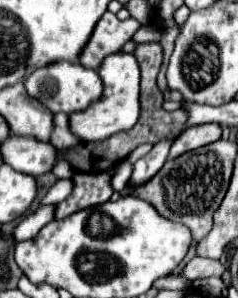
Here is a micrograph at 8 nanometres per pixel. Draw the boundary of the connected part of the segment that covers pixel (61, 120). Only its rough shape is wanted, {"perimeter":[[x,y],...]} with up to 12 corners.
{"perimeter":[[54,114],[54,133],[50,143],[70,149],[82,143],[69,128],[69,116]]}

